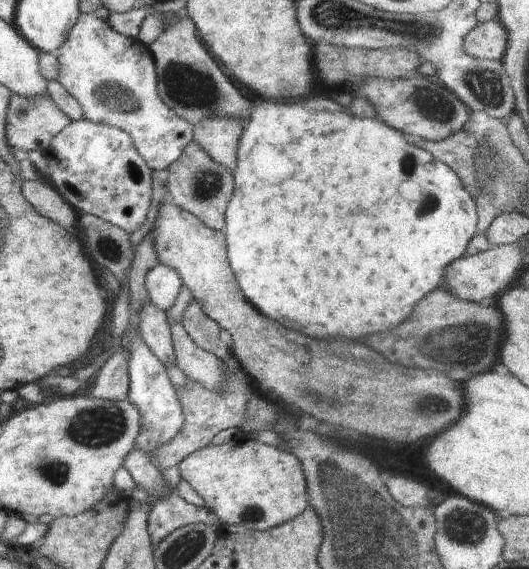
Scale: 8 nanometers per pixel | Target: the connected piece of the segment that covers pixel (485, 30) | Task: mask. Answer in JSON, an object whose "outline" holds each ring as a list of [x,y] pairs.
{"outline":[[[499,19],[478,23],[464,37],[464,51],[479,59],[499,60],[507,49],[508,33]]]}

